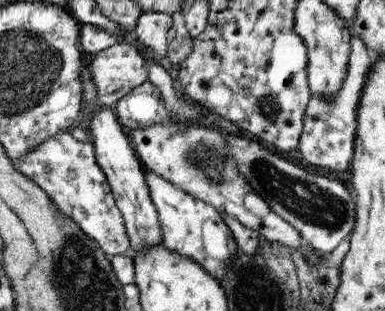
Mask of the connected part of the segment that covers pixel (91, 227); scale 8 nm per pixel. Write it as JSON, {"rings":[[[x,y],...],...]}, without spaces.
{"rings":[[[57,134],[31,150],[23,160],[20,176],[33,179],[58,205],[63,214],[69,215],[82,230],[93,238],[108,258],[129,252],[130,238],[126,234],[125,219],[117,205],[113,188],[97,162],[97,148],[87,142],[75,140],[71,134]]]}

